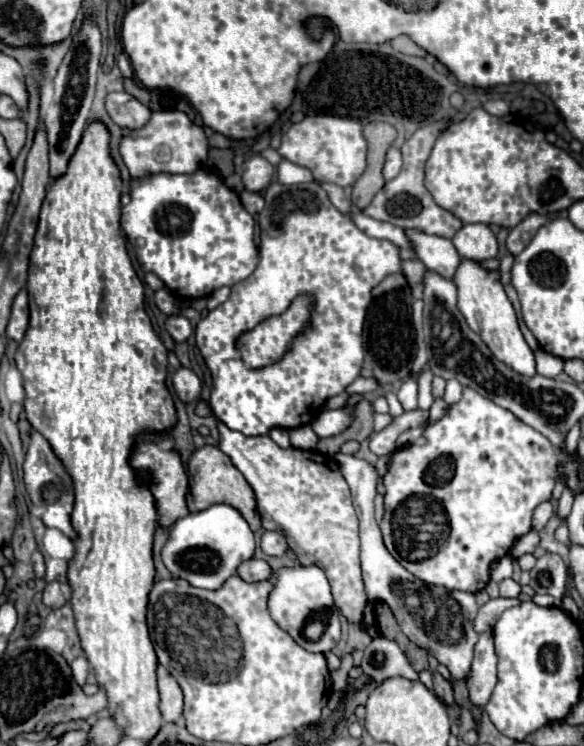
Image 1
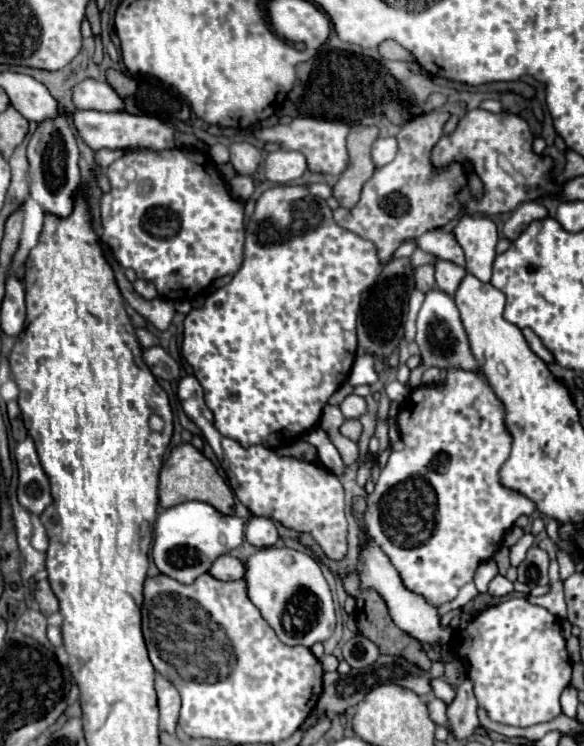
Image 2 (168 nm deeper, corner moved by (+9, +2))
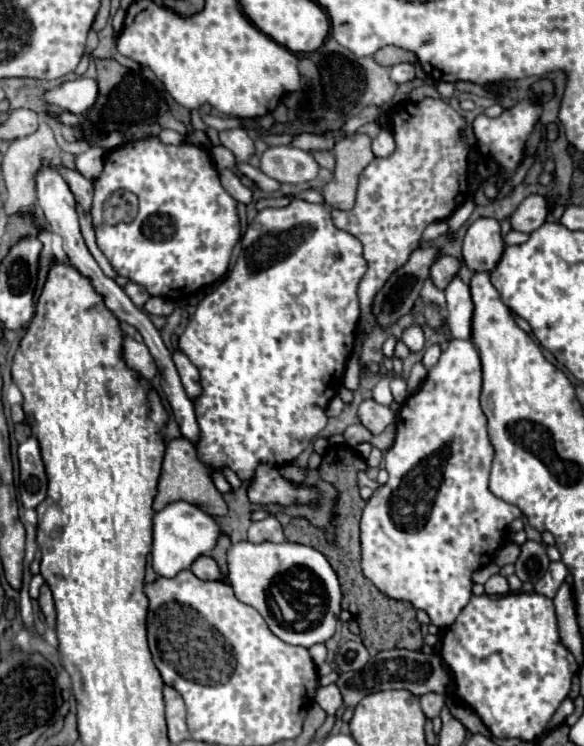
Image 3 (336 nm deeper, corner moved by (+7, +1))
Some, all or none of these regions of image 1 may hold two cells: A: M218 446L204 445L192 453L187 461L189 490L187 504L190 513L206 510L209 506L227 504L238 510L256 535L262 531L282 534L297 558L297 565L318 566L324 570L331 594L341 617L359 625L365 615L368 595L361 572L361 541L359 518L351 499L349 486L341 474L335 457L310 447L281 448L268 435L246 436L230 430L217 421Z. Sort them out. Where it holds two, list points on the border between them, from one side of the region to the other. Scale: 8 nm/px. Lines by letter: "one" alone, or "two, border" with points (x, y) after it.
A: two, border (218, 445), (219, 449), (240, 472), (253, 491), (262, 530)

